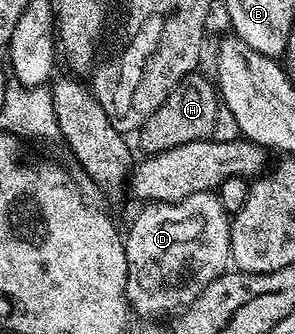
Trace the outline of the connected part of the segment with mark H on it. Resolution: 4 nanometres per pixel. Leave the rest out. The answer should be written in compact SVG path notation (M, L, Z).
M194 73L182 80L173 92L147 117L147 121L139 128L142 152L157 155L167 149L175 149L175 145L187 145L191 141L199 141L212 136L216 127L219 112L219 96L217 88L201 76Z

